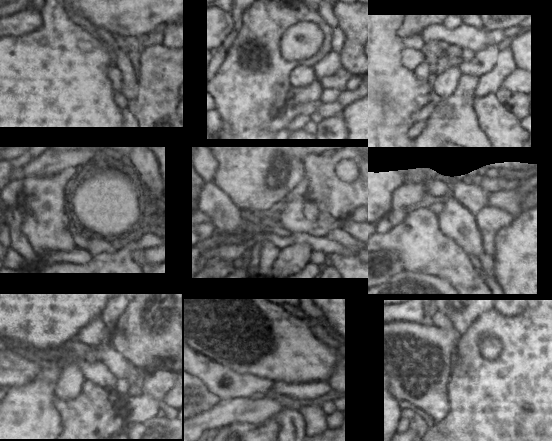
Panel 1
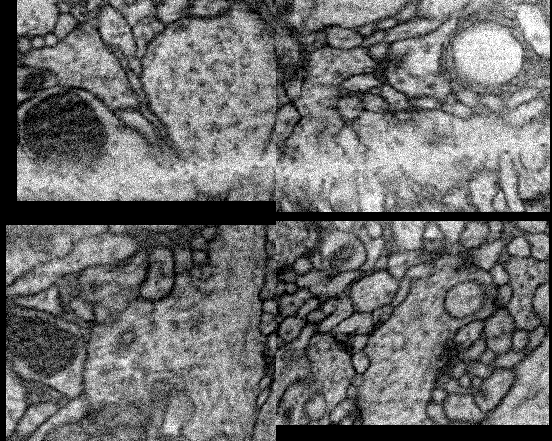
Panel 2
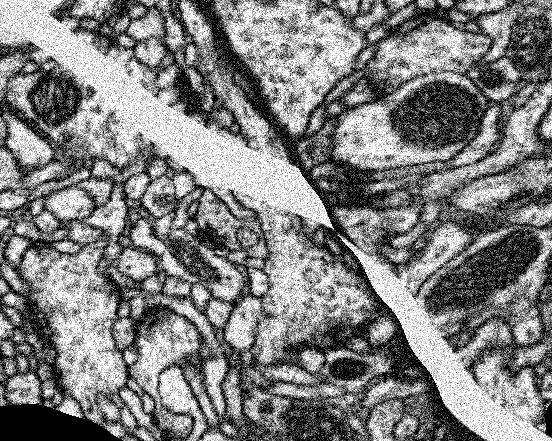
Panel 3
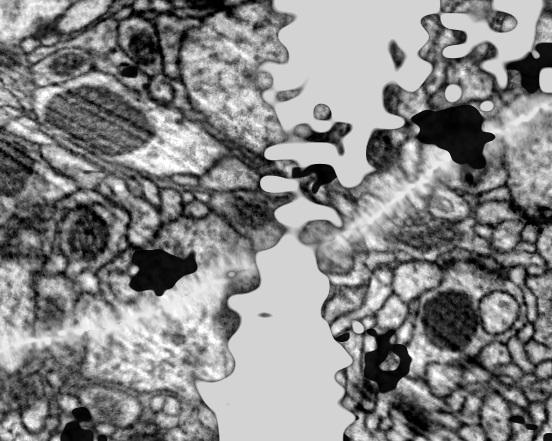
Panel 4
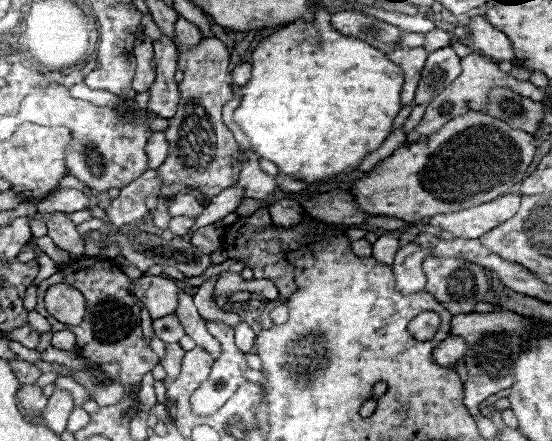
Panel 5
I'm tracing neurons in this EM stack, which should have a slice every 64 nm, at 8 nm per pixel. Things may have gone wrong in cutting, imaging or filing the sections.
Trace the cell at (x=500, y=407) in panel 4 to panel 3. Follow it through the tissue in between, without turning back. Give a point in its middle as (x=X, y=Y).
(x=24, y=390)

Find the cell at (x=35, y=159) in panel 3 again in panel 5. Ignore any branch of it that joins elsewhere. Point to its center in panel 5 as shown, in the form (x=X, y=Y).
(x=70, y=200)

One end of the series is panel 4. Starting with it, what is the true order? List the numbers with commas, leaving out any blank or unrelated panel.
4, 5, 1, 2, 3

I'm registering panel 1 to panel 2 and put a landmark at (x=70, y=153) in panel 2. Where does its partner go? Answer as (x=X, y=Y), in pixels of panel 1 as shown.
(x=232, y=344)

